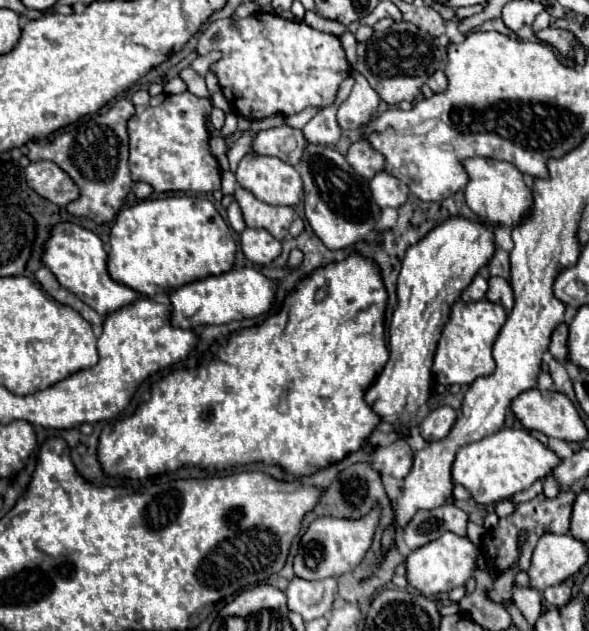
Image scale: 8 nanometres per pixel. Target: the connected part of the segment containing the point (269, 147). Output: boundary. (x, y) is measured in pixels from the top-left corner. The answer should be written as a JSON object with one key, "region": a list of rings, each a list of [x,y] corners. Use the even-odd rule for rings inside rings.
{"region":[[[289,125],[273,127],[269,131],[261,131],[253,141],[253,151],[259,155],[275,155],[291,165],[297,165],[307,141],[299,129],[293,129]],[[295,137],[297,147],[287,147],[287,139]]]}

